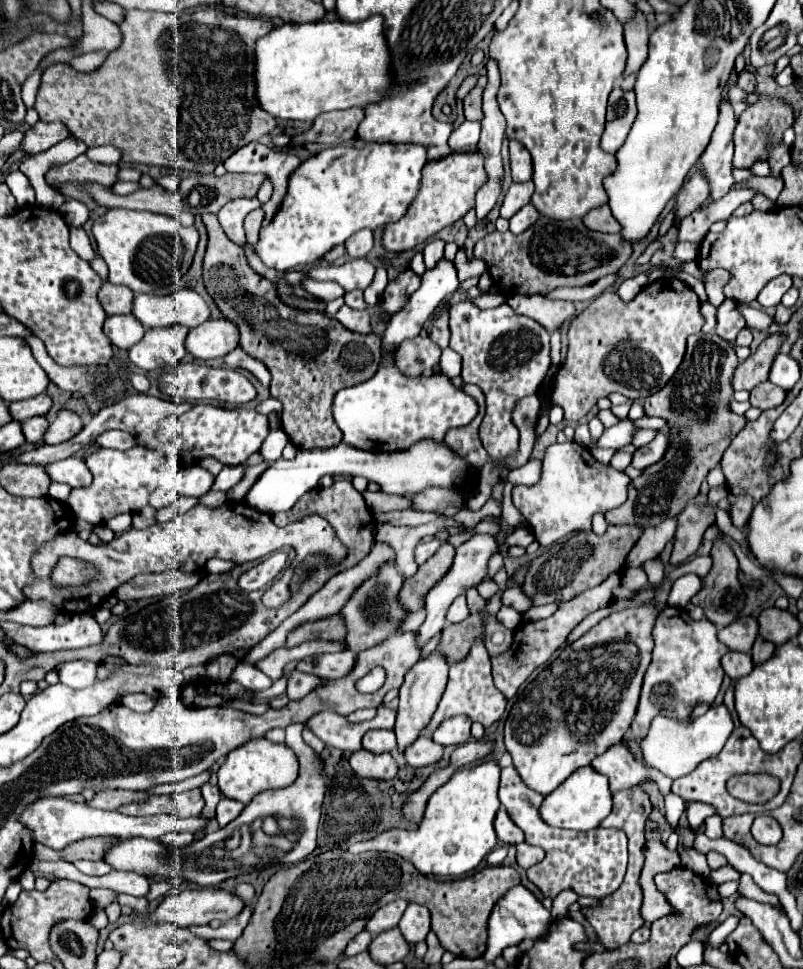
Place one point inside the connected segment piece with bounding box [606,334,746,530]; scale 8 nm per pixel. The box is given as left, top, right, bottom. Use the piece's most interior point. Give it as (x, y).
(695, 403)

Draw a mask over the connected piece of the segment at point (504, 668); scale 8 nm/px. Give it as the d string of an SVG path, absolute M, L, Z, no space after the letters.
M622 570L614 572L606 582L602 582L600 586L596 588L590 588L582 594L578 594L576 598L568 600L568 602L560 602L560 608L546 620L540 620L540 622L524 622L516 628L514 632L514 642L512 646L504 652L504 654L498 654L492 658L492 676L494 676L494 686L504 692L506 698L512 698L518 688L526 682L526 678L538 668L542 666L544 662L548 662L554 652L566 642L568 634L592 612L596 612L598 608L606 608L614 602L614 594L612 590L616 586L620 586L620 576L622 576Z

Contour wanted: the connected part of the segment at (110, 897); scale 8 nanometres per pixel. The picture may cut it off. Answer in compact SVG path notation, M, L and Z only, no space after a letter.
M100 888L100 890L94 890L94 898L92 898L94 906L98 908L106 908L108 904L116 902L116 892L110 890L110 888Z

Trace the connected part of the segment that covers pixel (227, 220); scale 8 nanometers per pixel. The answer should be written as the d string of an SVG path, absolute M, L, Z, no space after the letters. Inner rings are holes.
M240 198L240 200L232 200L228 202L220 212L218 212L218 220L224 228L224 232L228 234L228 238L238 244L238 246L246 246L246 236L244 236L244 218L248 212L252 212L254 208L260 208L258 198Z

